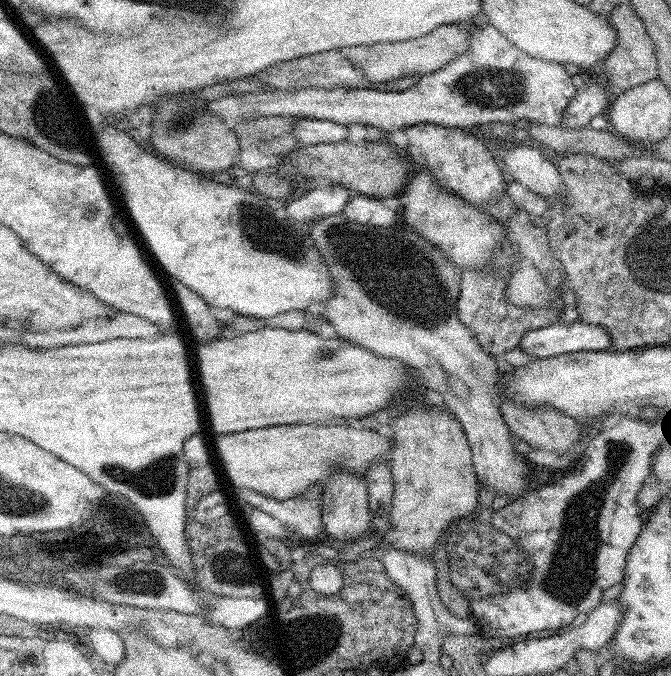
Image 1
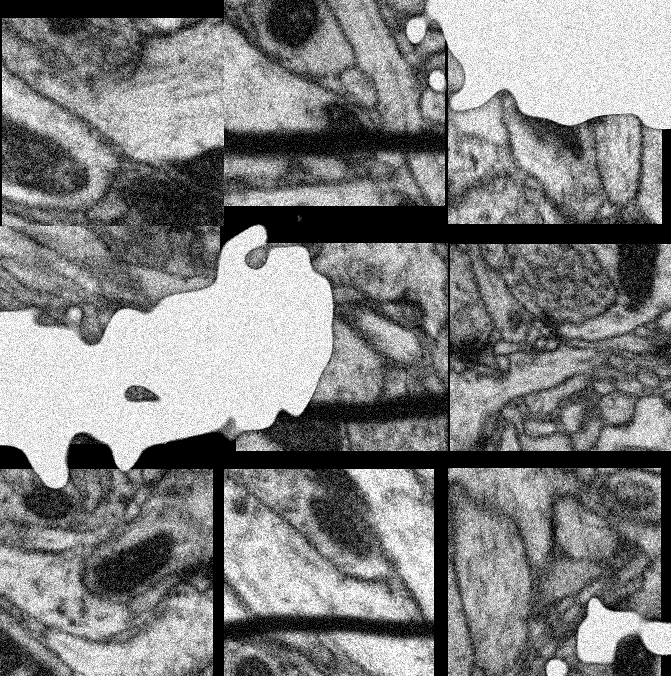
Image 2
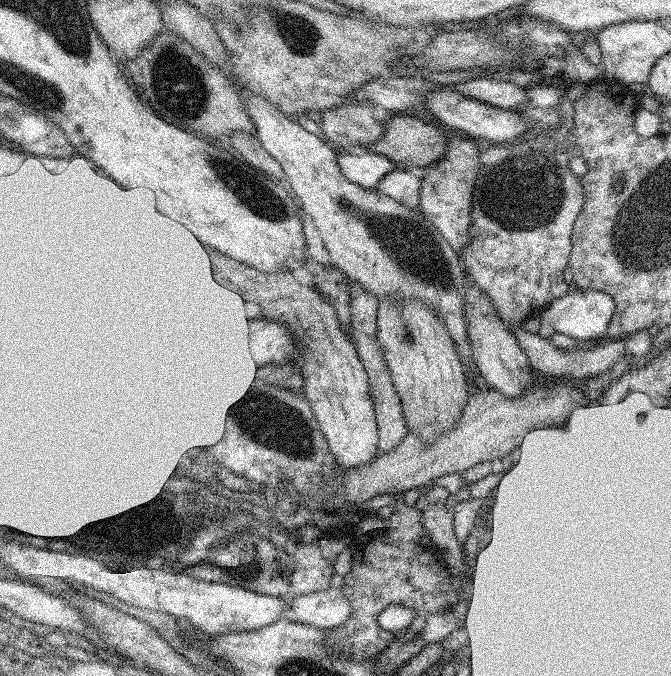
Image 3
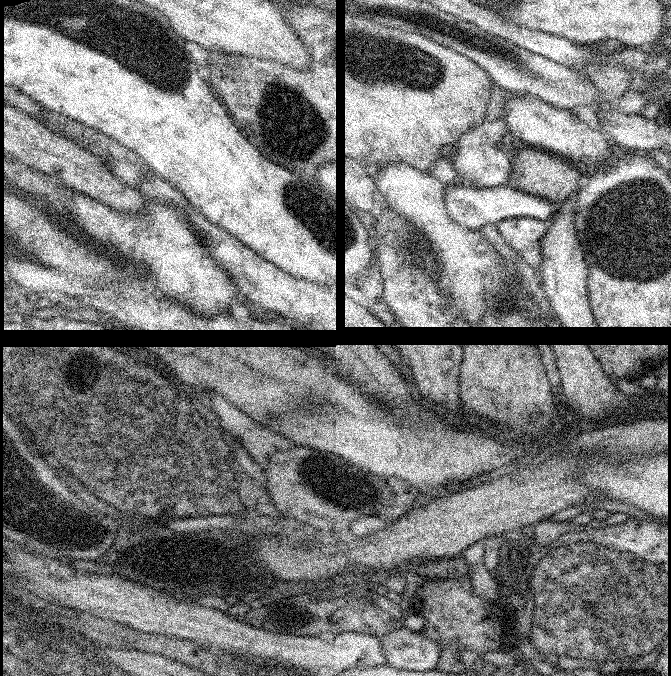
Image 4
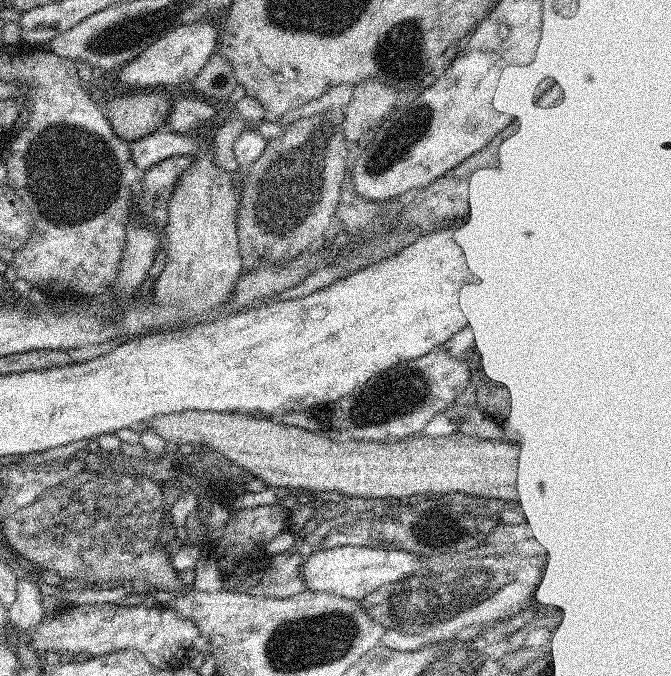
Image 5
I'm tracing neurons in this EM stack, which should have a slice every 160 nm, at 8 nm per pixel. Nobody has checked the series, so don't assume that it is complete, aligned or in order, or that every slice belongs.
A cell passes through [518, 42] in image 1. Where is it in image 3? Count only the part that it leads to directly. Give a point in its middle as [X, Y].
[586, 0]

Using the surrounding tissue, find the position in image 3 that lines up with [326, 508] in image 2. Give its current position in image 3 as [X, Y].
[28, 111]

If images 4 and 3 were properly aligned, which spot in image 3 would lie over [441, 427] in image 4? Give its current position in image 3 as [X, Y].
[363, 367]

